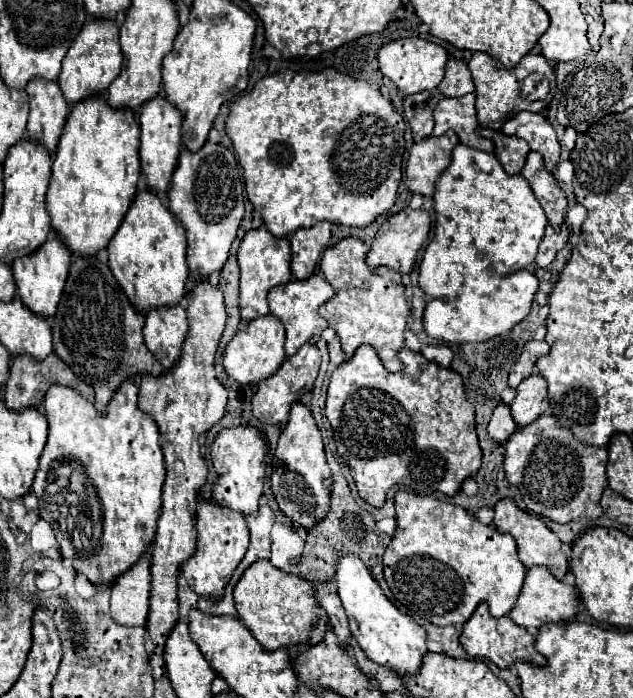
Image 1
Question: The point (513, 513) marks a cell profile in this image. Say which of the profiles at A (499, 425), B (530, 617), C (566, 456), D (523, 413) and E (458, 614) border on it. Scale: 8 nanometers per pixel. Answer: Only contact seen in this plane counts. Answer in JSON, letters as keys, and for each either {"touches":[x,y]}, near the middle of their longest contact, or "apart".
{"A":"apart","B":{"touches":[548,571]},"C":{"touches":[532,513]},"D":"apart","E":{"touches":[515,542]}}

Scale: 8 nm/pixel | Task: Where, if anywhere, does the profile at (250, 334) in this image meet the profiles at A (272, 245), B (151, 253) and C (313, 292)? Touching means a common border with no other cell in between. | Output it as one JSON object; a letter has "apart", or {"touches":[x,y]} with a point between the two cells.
{"A":{"touches":[257,316]},"B":"apart","C":{"touches":[284,330]}}

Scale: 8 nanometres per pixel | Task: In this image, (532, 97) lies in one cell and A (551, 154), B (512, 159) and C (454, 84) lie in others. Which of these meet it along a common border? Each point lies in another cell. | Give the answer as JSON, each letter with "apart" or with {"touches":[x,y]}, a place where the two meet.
{"A":{"touches":[517,113]},"B":{"touches":[490,128]},"C":{"touches":[471,77]}}

